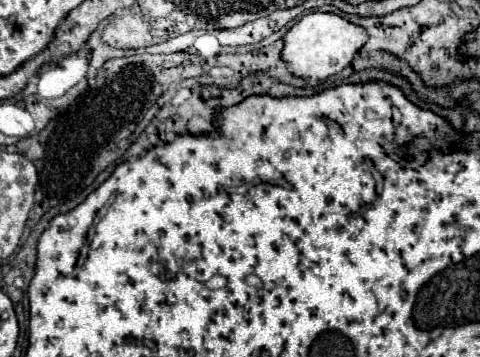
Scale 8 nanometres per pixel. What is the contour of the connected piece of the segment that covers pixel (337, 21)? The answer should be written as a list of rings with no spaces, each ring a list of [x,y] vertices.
[[[310,12],[286,32],[280,58],[288,66],[292,76],[304,78],[310,82],[316,82],[316,80],[322,82],[328,76],[334,76],[342,68],[350,66],[350,62],[354,60],[356,52],[366,42],[366,38],[368,38],[368,34],[364,28],[344,20],[338,14]]]

